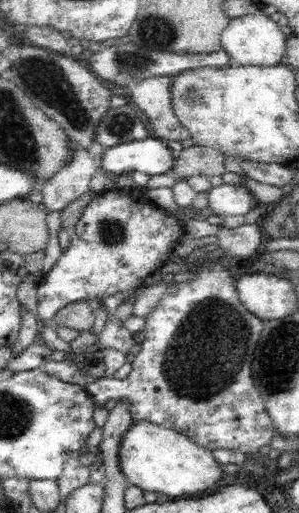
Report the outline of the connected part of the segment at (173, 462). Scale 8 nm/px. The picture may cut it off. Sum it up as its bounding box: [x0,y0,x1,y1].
[119,421,225,497]

